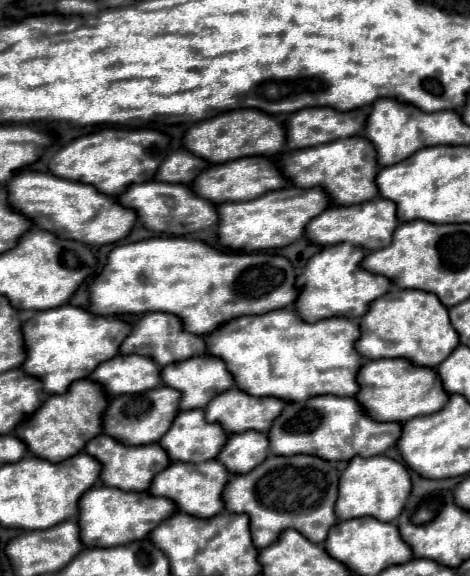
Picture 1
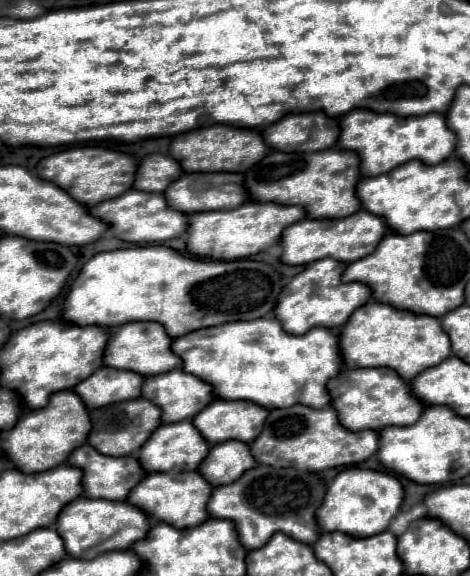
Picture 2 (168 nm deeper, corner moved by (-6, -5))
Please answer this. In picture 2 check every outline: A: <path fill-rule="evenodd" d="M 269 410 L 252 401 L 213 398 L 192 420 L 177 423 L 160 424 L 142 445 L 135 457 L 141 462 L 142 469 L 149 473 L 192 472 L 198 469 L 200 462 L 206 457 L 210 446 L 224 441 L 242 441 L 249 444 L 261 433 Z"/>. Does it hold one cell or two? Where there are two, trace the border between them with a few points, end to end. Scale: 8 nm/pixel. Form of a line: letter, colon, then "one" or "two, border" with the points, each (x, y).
A: two, border (192, 420), (193, 426), (210, 445)

